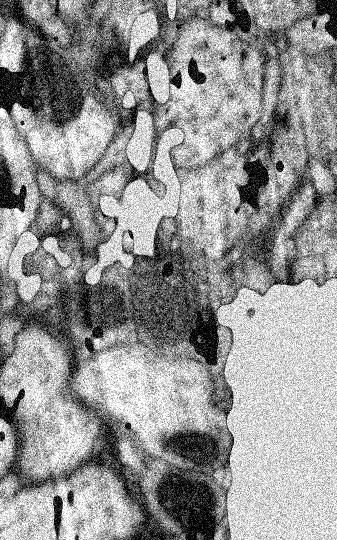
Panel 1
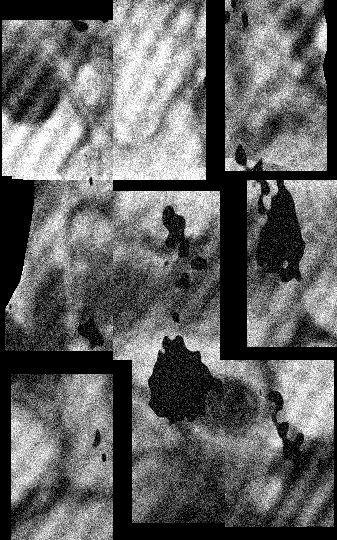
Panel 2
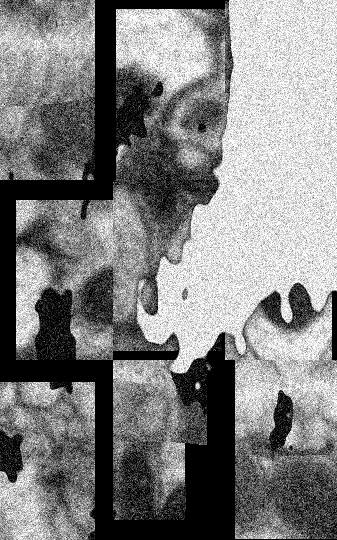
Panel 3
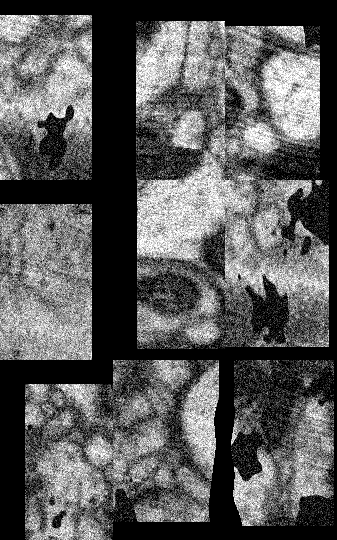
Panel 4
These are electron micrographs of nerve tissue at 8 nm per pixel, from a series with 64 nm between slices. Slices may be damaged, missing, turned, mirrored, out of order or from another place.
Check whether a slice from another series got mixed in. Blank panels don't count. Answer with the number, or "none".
none

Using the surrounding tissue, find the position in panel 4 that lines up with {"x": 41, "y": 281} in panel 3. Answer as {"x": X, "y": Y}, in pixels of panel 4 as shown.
{"x": 278, "y": 84}

